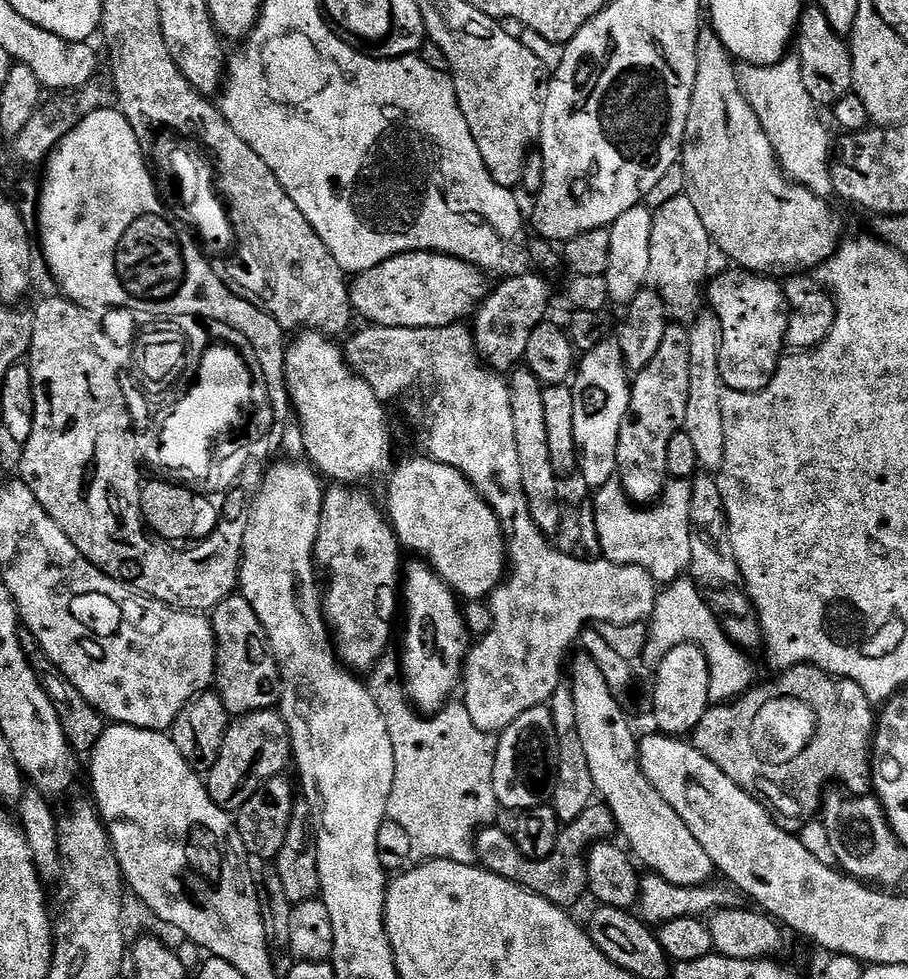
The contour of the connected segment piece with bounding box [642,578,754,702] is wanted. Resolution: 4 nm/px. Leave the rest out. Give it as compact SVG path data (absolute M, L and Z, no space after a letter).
M679 578L657 595L656 608L646 624L647 640L642 660L649 666L655 666L662 662L666 654L670 654L670 650L674 650L674 646L699 644L708 663L709 697L716 702L727 702L733 699L734 694L743 694L753 687L752 664L744 657L747 655L725 636L716 613L706 603L705 597L704 600L700 597L699 590L701 591L691 579Z

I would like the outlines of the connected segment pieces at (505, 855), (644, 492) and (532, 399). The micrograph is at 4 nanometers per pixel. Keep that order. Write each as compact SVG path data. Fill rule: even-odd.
M596 802L572 823L565 823L559 833L558 851L549 854L544 860L528 860L515 844L513 837L497 826L485 826L477 831L474 837L476 859L479 867L487 872L498 874L510 882L514 882L527 892L546 898L552 904L572 906L586 892L585 865L582 861L593 844L609 839L611 832L617 831L616 823L603 803Z
M674 322L667 325L665 333L662 334L661 345L658 346L653 360L635 373L631 385L630 406L626 410L626 418L622 422L622 430L618 438L616 470L619 484L632 504L649 506L661 499L661 493L669 479L667 444L683 429L684 419L686 418L686 402L690 390L690 338L688 337L687 327L679 328Z
M517 367L508 378L510 410L513 411L514 436L517 443L518 466L521 467L522 488L532 521L545 535L555 535L562 521L558 497L559 477L550 462L549 442L546 439L545 406L542 403L544 386L528 367Z

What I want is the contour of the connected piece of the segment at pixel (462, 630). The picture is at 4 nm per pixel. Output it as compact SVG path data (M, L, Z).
M416 563L420 564L412 564L409 568L407 565L402 572L402 680L412 707L421 714L435 714L453 699L452 691L461 687L470 633L464 624L464 614L456 593L427 563Z

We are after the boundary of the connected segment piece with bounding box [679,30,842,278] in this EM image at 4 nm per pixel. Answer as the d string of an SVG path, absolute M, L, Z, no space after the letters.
M711 30L701 31L698 38L698 50L696 51L696 77L694 78L694 94L690 98L690 114L686 118L686 134L684 135L684 149L680 152L679 163L684 170L684 192L688 196L690 202L694 204L698 215L702 218L702 223L706 228L706 234L709 235L711 243L721 248L730 259L733 260L737 269L769 278L781 278L780 276L788 276L791 272L800 272L803 268L815 270L828 260L836 251L841 243L840 236L840 220L836 217L836 212L827 203L825 197L816 195L809 188L804 188L800 184L793 184L784 171L780 168L780 163L776 161L776 155L773 147L770 146L770 140L766 138L766 132L762 130L762 124L758 122L758 116L754 114L754 108L748 104L748 100L744 97L744 91L740 89L740 77L738 75L737 63L726 50L726 46L722 46L722 42L718 38L718 34Z

